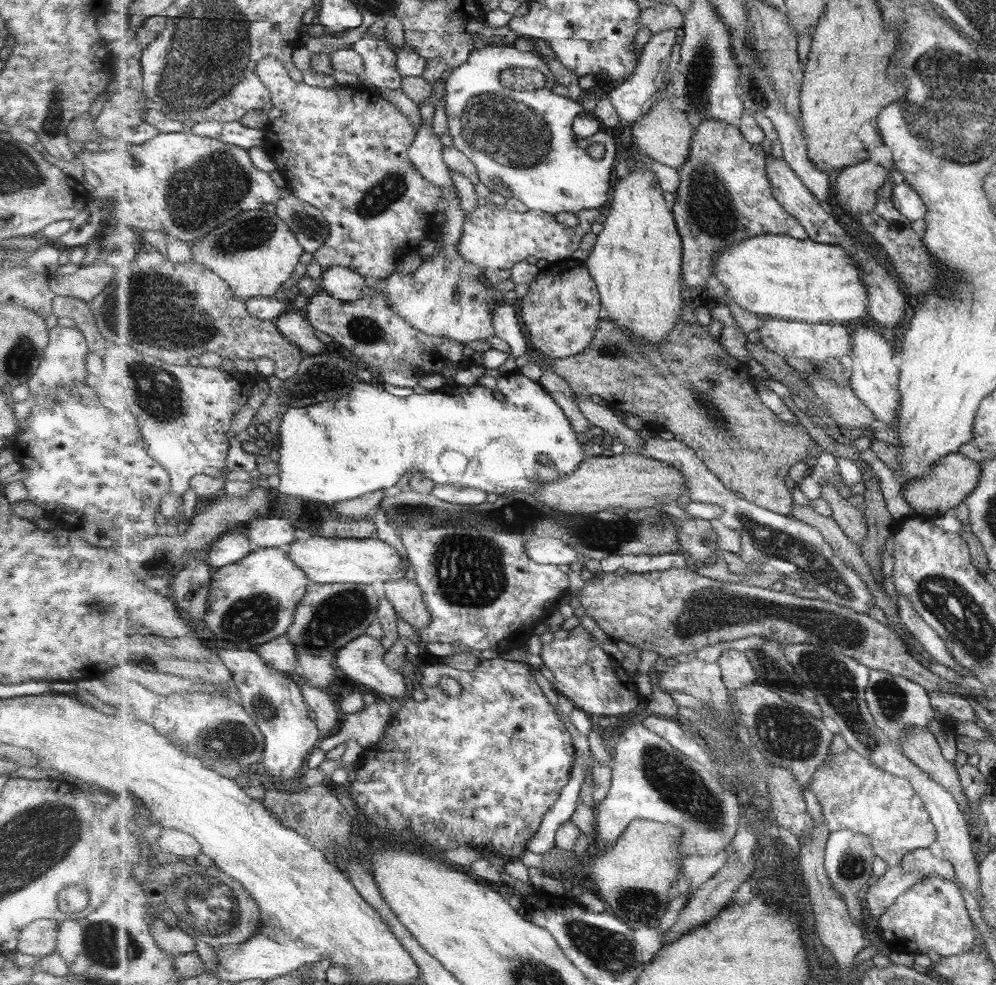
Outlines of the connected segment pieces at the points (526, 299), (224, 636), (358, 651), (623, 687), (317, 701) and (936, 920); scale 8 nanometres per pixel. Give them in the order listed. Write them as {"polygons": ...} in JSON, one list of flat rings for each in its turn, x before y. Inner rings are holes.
{"polygons":[[[570,260,559,264,550,264,545,270,539,272,528,288,527,294,518,301,518,308,526,325,527,333,531,337,531,344,533,344,533,348,543,353,543,359,566,359,587,351,587,348,590,348,593,343,604,308,597,282,591,276,591,272,584,262]],[[261,516,243,529,259,548,235,564,215,569,208,596,208,611,202,625,213,641,225,640,231,644,249,642,257,647,287,634,295,623,299,603,306,598,312,581,286,551,286,547,297,540,293,522]],[[363,635,338,650,335,666,339,667,343,674,355,683,372,689,381,696,389,696,392,700,405,700,411,690,411,686,408,685,401,671,395,671,395,668,391,668,386,662,386,654,387,649,383,648,381,639,377,640,373,636]],[[581,625,568,630,568,637,565,639,553,638,551,642,545,643,540,656,554,675,555,691,569,698,576,709,594,718,618,719,629,712,633,714,639,704,646,705,646,696,639,692,635,676,627,673,621,662,609,656,599,644,595,644,593,634]],[[305,682,301,683,302,694,305,697,305,702,310,706,311,714,316,717,316,724,318,725,321,734,324,737,331,737,331,732,339,726,339,712,335,702,331,700,327,692,323,692,315,686,310,686]],[[940,875,923,878,905,894,901,894,879,918,878,931,888,941,905,942,917,954,927,954,926,950,933,950,941,958,971,951,980,944,979,933,959,886]]]}

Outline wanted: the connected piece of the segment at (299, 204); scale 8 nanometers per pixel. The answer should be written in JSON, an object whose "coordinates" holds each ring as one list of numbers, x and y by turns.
{"coordinates":[[293,193,277,200,276,214,295,232,305,252,315,254,330,239,330,225,322,211]]}

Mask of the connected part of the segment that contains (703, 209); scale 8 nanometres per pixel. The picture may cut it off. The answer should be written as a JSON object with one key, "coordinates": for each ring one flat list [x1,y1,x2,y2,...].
{"coordinates":[[713,118,697,126,689,160,678,169,681,186,673,206,682,237,684,286,704,288,707,278,714,276,719,251,753,236,775,234,809,240,801,222,775,199,766,168,761,145,751,144,737,125]]}

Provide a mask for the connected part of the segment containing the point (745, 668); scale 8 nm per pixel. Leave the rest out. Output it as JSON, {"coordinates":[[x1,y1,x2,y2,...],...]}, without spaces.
{"coordinates":[[725,650,718,663,721,665,722,678,730,690,740,690,757,680,757,669,746,652]]}

